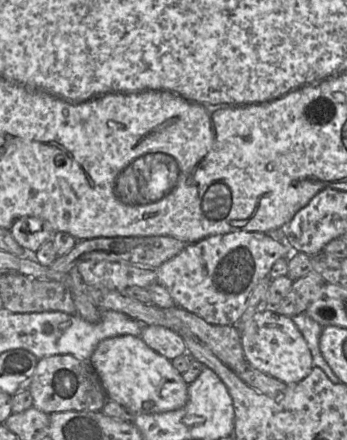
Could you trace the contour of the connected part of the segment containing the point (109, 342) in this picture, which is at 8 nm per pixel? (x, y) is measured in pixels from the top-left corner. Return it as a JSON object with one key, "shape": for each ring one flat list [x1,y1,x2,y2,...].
{"shape":[[121,335,102,340,95,348,89,363,97,373,107,400,119,403,132,414,154,414,182,408,188,400,188,384,172,365,171,360,151,349,140,336]]}

